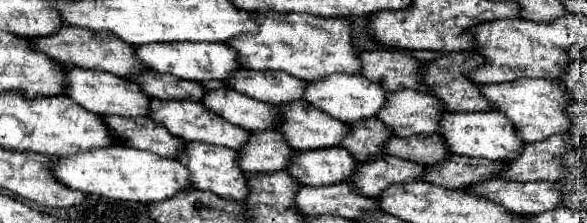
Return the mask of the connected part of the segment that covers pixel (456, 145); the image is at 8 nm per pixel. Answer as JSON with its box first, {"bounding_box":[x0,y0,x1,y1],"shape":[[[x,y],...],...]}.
{"bounding_box":[438,110,524,160],"shape":[[[496,110],[486,112],[444,112],[438,122],[438,134],[444,138],[446,150],[450,154],[458,156],[470,156],[470,158],[488,158],[488,160],[502,160],[502,158],[514,158],[518,152],[518,146],[524,146],[524,142],[518,142],[518,136],[514,130],[510,130],[510,122],[502,118]]]}

